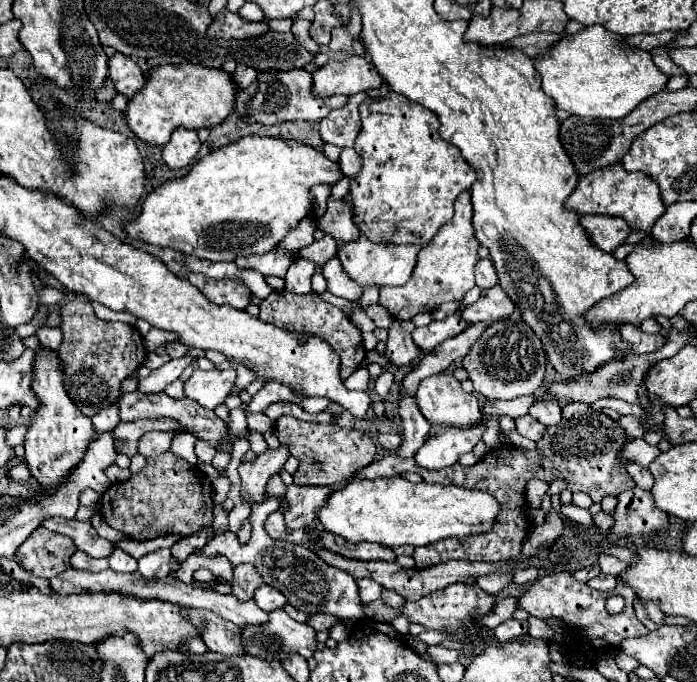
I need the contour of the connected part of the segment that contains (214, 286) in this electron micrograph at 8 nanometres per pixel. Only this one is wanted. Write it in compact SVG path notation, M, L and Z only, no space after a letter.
M190 273L188 281L198 287L212 303L246 309L252 303L252 291L240 279L210 279L200 273Z

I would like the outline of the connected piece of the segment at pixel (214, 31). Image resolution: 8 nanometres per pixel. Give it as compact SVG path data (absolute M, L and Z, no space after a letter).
M222 9L216 19L208 27L208 35L212 39L252 39L260 37L270 29L268 21L246 21L238 13Z

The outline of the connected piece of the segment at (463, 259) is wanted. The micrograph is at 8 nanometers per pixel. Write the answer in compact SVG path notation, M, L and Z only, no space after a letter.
M462 191L462 195L454 203L454 209L454 217L448 223L444 223L432 239L432 243L418 253L418 261L410 281L402 287L380 287L380 305L386 307L392 317L406 321L418 313L430 313L446 301L464 299L464 295L476 285L474 265L480 259L480 241L476 239L476 231L472 227L470 191Z

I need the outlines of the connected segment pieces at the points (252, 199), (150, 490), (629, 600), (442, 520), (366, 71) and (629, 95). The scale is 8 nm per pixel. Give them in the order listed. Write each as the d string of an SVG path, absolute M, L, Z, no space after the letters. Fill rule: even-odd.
M250 135L250 137L244 137L228 147L220 147L212 153L208 153L206 157L198 159L194 163L194 167L184 175L184 177L178 177L178 179L172 179L172 181L166 181L162 183L160 187L156 187L148 197L146 201L142 203L142 211L136 219L128 221L124 225L124 231L130 239L140 239L144 243L150 243L150 245L158 245L158 247L170 247L174 251L180 251L184 255L194 255L194 257L200 257L200 259L208 259L208 261L234 261L238 255L262 255L262 253L268 253L272 251L280 241L282 237L298 225L300 219L308 217L310 215L310 203L314 201L314 197L310 195L310 187L316 185L316 183L336 183L342 179L342 173L340 173L340 167L338 163L332 163L330 159L324 157L322 151L318 149L312 149L308 145L302 145L298 141L284 141L280 137L260 137L260 135Z
M166 451L156 459L148 459L148 467L138 471L132 479L112 483L100 499L100 513L110 527L138 541L170 533L190 537L204 527L212 527L214 501L210 479L198 467Z
M554 573L554 575L546 575L542 579L538 579L536 583L532 583L518 599L516 599L516 605L518 609L538 617L538 619L556 619L558 623L564 623L566 627L574 629L570 633L570 639L566 641L566 651L568 651L568 657L584 657L584 659L594 659L596 655L600 655L604 649L608 647L620 647L620 643L628 637L640 637L644 633L650 633L634 615L634 603L636 599L636 593L624 585L624 583L618 583L614 591L594 591L590 589L586 583L578 583L572 573ZM612 595L622 595L626 605L624 605L624 611L612 615L608 613L606 609L606 599L612 597Z
M384 477L384 479L352 479L342 489L334 491L328 503L318 509L318 519L322 527L334 535L344 537L348 543L380 543L386 547L396 545L430 545L440 539L466 539L492 531L496 525L496 515L500 513L500 503L488 491L472 491L458 485L436 485L436 483L410 483L404 477Z
M352 55L344 61L326 63L322 69L316 69L312 73L312 79L318 97L328 97L336 93L354 95L374 87L382 87L384 83L384 79L376 75L376 67L372 67L372 63L368 63L368 59L360 55Z
M602 25L584 27L582 31L560 39L560 43L554 43L544 55L538 55L534 59L534 67L542 75L544 93L550 99L554 99L558 109L564 109L570 115L596 117L596 119L620 119L620 117L626 117L646 97L662 91L666 81L668 81L668 75L664 75L654 65L652 57L646 51L624 49L622 43L624 43L624 37L608 33Z

